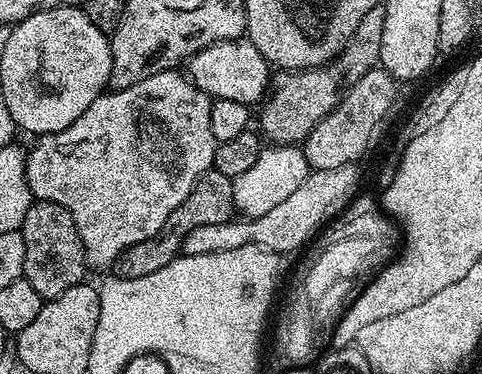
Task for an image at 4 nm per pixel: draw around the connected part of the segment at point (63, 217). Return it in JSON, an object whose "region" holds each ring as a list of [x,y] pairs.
{"region":[[[34,200],[27,210],[20,226],[23,242],[27,246],[27,255],[23,258],[23,277],[45,300],[54,300],[63,290],[82,283],[86,279],[87,261],[83,242],[79,238],[79,230],[75,226],[75,218],[62,204]]]}

